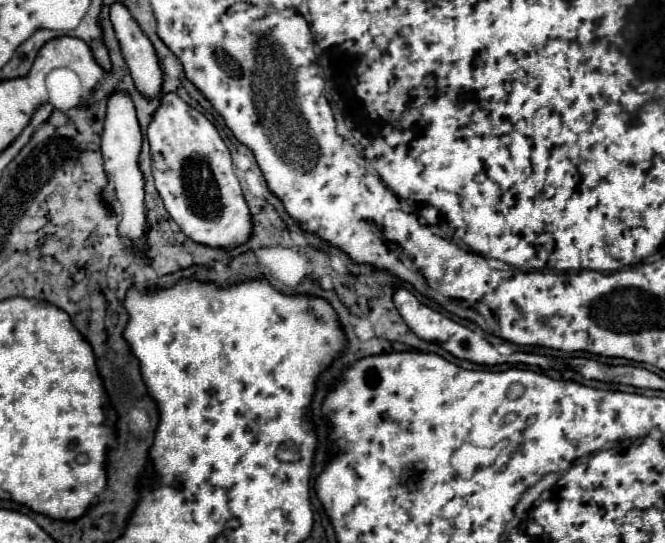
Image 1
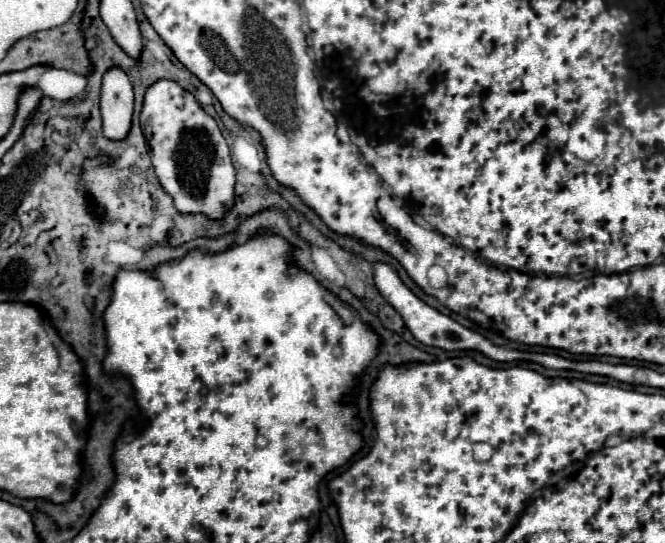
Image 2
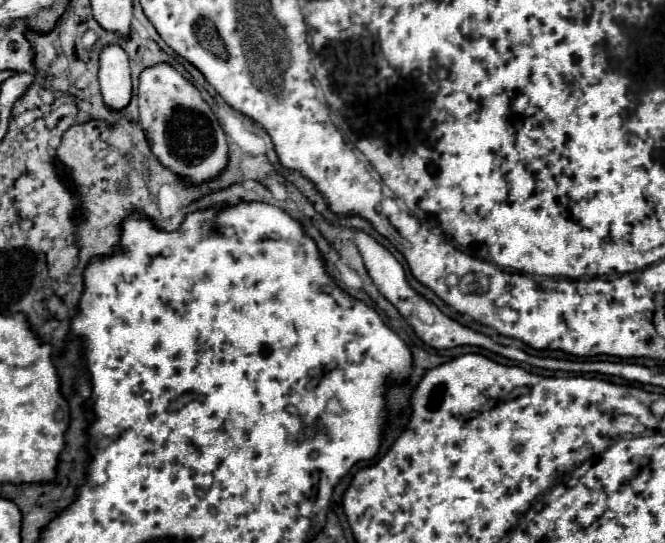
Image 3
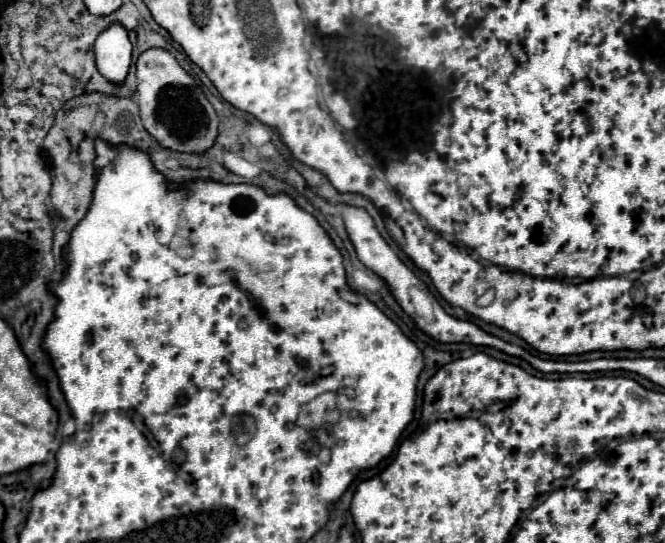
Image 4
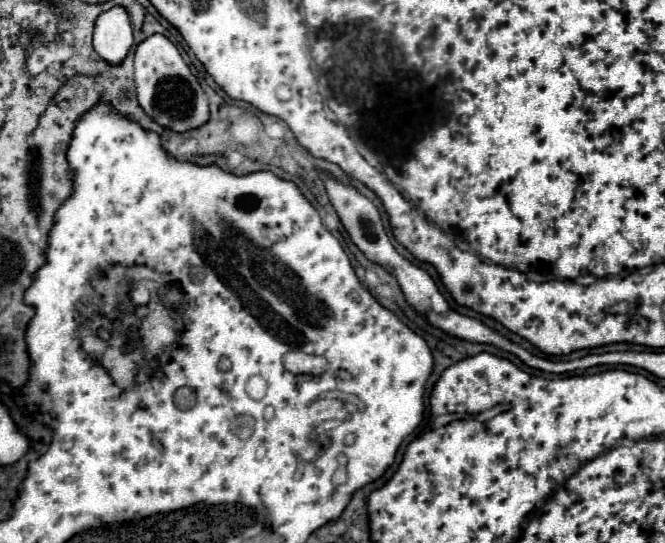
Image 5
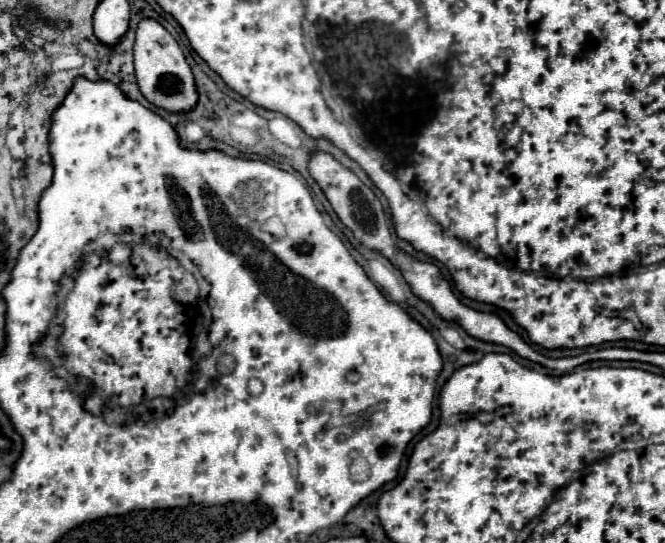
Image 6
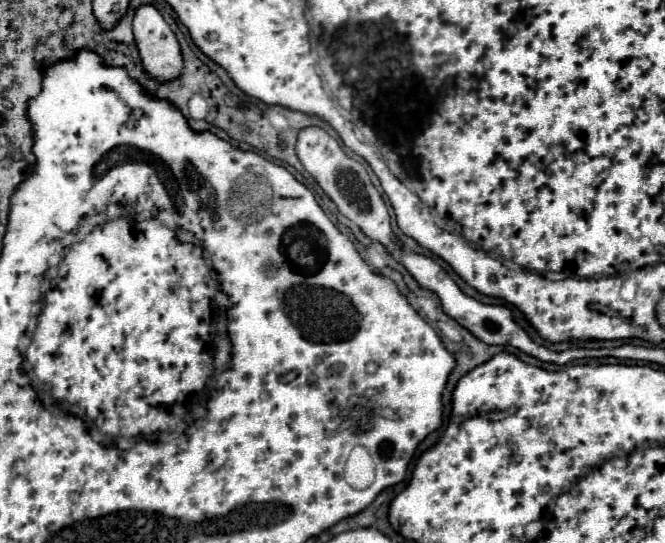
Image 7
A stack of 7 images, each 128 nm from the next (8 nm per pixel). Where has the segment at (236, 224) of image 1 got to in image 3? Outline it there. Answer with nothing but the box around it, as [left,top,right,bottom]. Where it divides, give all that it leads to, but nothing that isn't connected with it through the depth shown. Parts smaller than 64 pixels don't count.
[138,62,228,184]

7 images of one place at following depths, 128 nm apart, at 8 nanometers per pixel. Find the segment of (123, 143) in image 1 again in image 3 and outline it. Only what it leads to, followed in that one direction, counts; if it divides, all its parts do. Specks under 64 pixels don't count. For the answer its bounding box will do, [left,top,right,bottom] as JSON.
[100,44,132,108]

